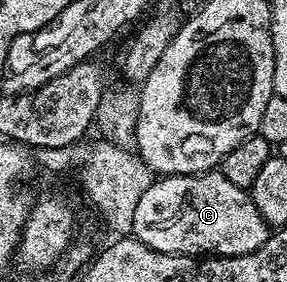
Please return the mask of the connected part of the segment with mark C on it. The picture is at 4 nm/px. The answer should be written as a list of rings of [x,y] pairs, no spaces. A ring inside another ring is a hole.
[[[207,172],[171,174],[154,180],[136,206],[132,234],[139,242],[148,244],[148,248],[165,254],[229,256],[247,254],[260,248],[266,243],[268,227],[247,191],[236,188],[236,184],[232,184],[232,180],[225,178],[221,172]]]

